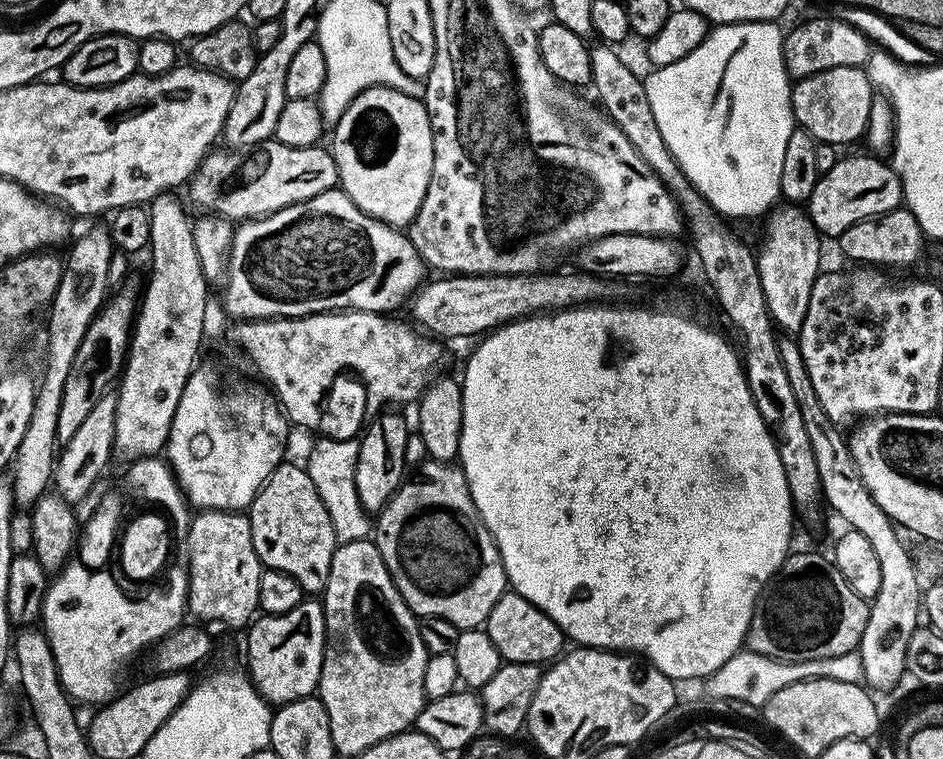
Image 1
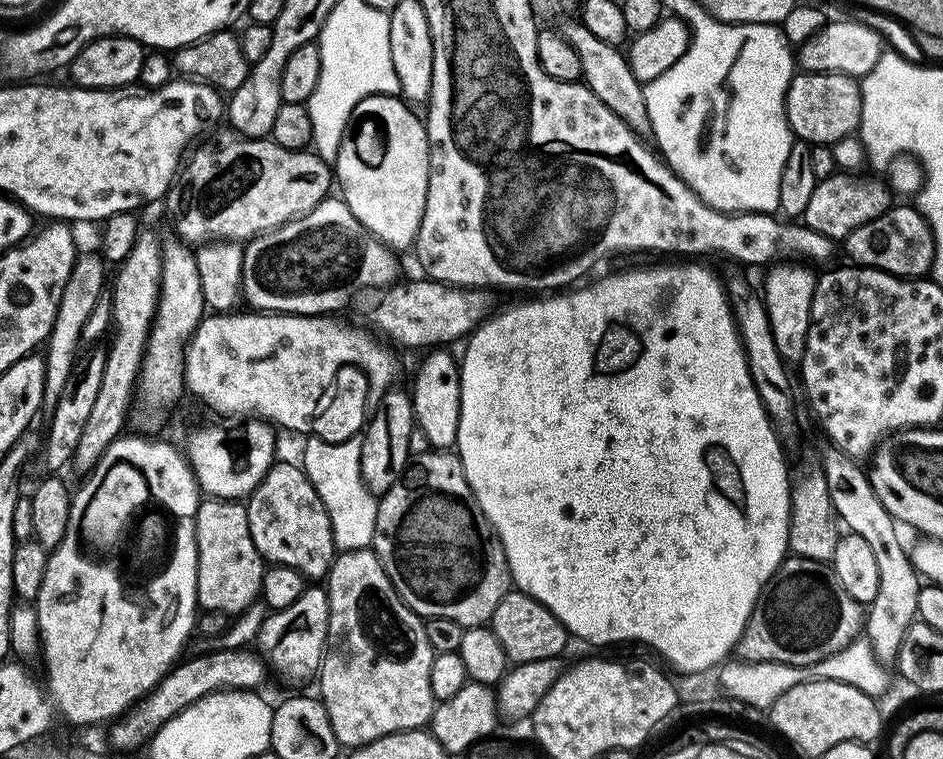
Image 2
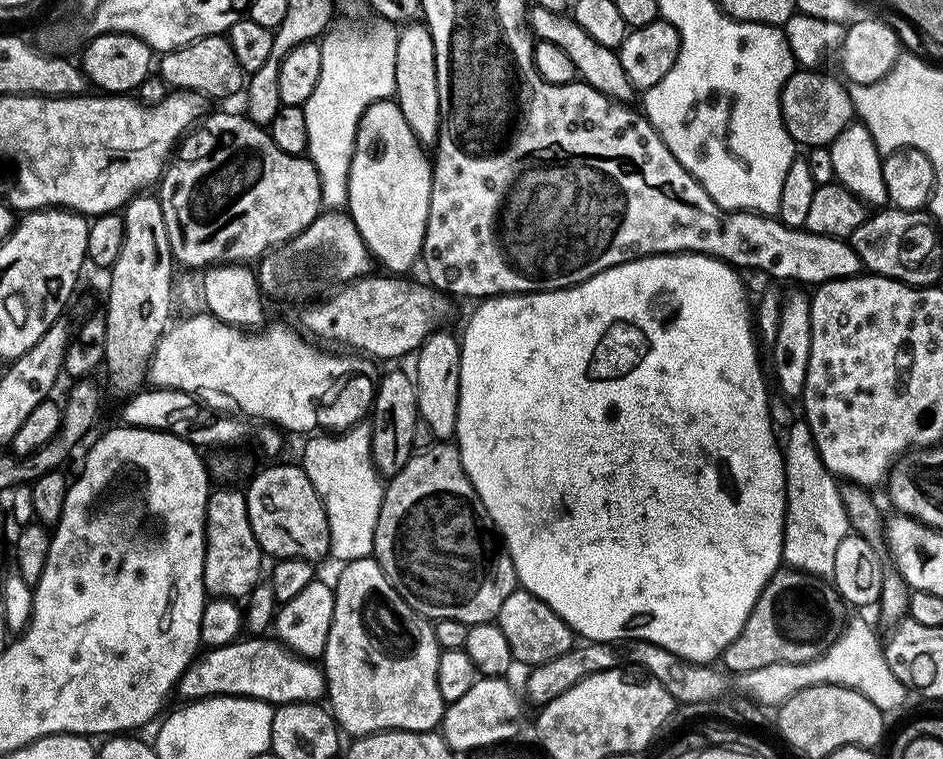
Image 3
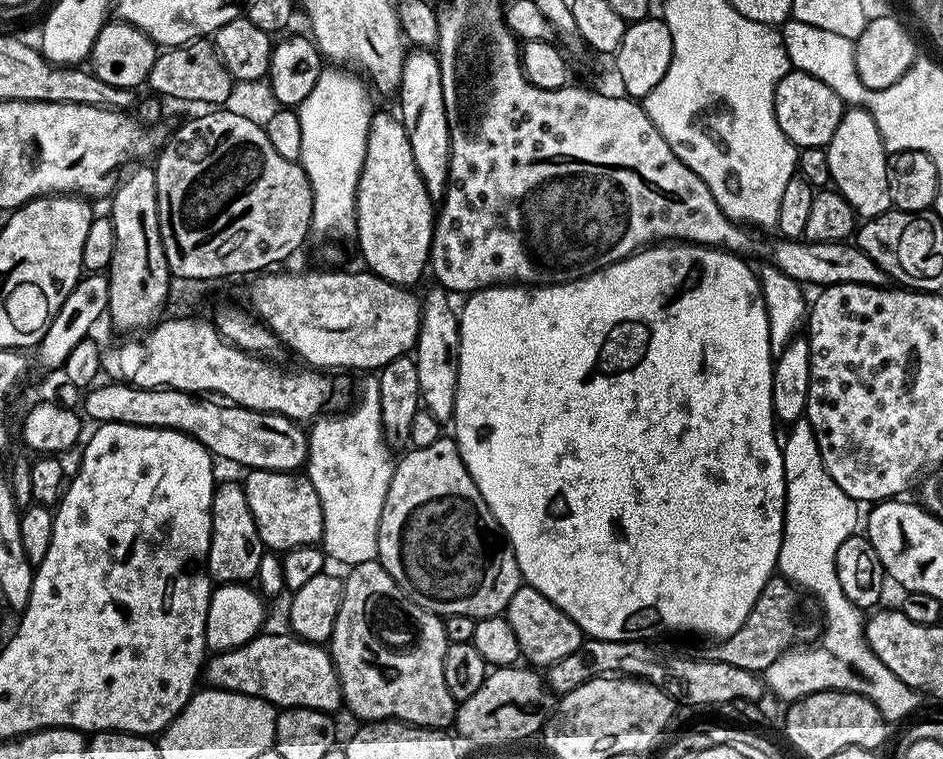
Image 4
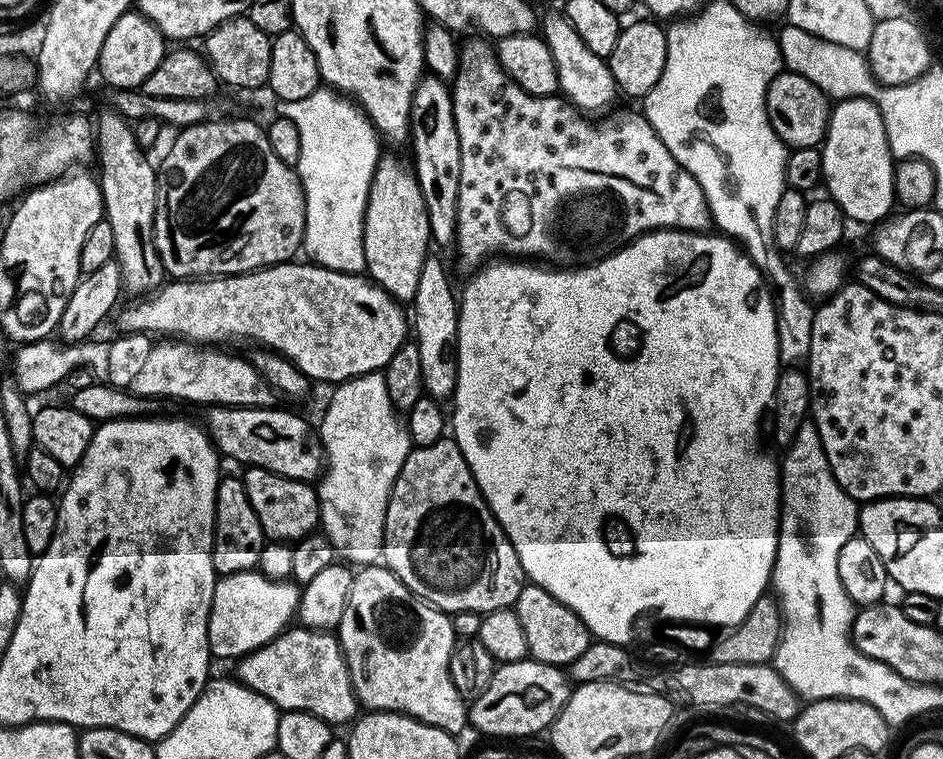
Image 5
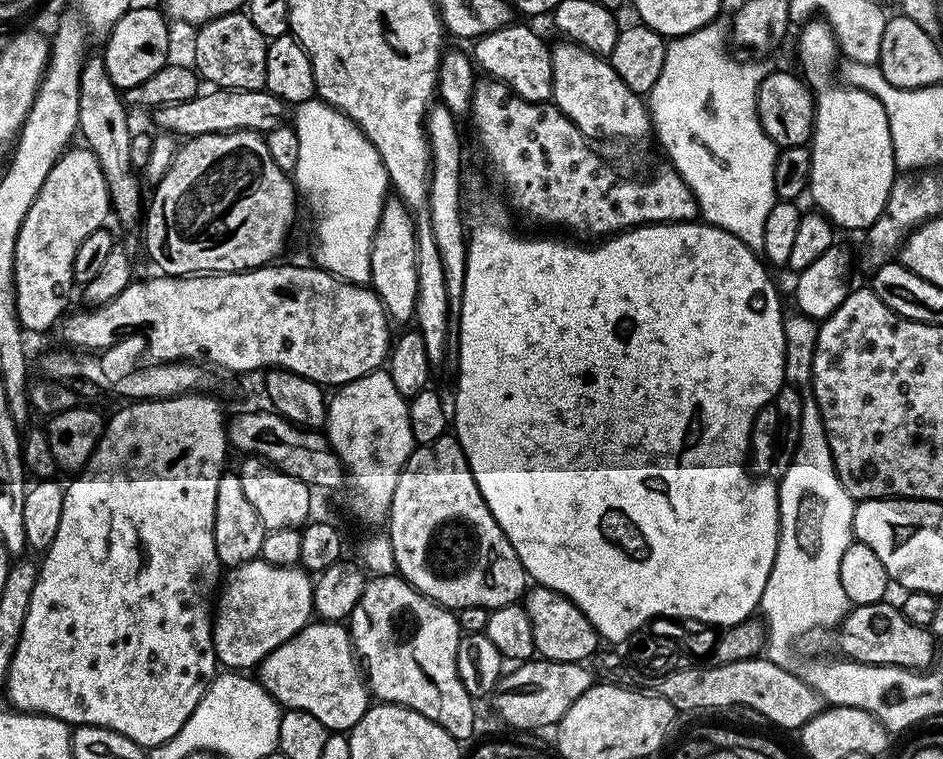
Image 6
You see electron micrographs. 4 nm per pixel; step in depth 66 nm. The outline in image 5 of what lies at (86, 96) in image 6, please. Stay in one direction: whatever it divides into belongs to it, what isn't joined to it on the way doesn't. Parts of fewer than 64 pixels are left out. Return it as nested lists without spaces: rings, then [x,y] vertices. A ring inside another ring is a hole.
[[[103,110],[96,116],[94,116],[94,148],[98,153],[98,160],[100,156],[100,172],[98,171],[98,179],[100,181],[100,192],[104,195],[104,214],[106,219],[110,222],[110,230],[114,230],[114,250],[116,251],[114,259],[120,263],[120,269],[122,270],[122,282],[123,282],[123,291],[128,292],[132,295],[132,298],[143,298],[156,291],[157,288],[161,287],[165,283],[166,273],[162,262],[160,261],[160,255],[158,250],[154,246],[154,214],[156,213],[156,173],[157,169],[154,167],[154,164],[151,164],[147,160],[145,153],[141,151],[136,145],[135,134],[133,132],[133,125],[129,121],[125,120],[124,117],[118,115],[116,112],[111,110]]]

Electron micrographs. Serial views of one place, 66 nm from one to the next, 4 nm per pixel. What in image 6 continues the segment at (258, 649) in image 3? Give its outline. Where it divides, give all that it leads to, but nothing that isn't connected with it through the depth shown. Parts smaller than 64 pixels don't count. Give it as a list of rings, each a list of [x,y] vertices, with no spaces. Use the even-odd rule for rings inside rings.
[[[309,622],[294,638],[266,654],[258,666],[258,679],[277,704],[314,714],[322,726],[336,734],[347,733],[370,707],[366,676],[352,647],[352,633],[340,622]]]

